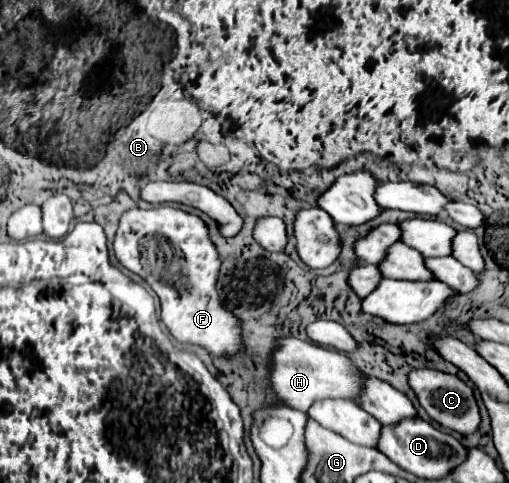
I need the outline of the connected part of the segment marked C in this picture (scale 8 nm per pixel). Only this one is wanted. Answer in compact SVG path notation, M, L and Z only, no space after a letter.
M416 369L410 373L410 383L412 383L414 393L418 395L420 405L442 427L448 427L448 429L464 433L464 435L478 431L480 409L478 409L472 387L468 387L460 377L444 373L444 371L436 371L436 369Z

